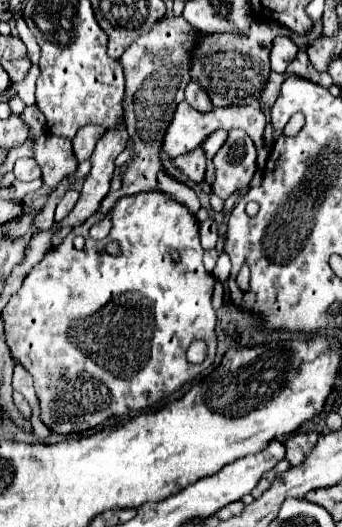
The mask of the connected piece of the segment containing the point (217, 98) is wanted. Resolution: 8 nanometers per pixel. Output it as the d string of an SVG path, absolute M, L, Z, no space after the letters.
M254 17L246 33L214 33L200 37L194 51L192 81L206 89L214 107L254 105L254 99L262 95L262 87L266 85L270 75L270 47L276 35L292 37L286 27L274 23L272 19L262 21Z

